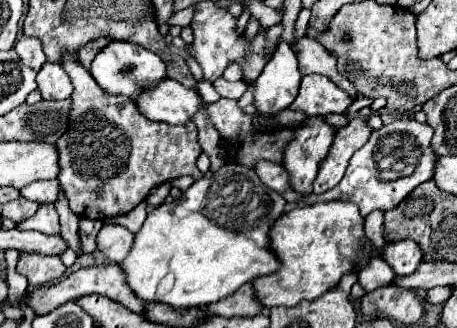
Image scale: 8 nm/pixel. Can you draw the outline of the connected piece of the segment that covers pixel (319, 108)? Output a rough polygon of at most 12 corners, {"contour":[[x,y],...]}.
{"contour":[[304,75],[288,109],[344,113],[352,99],[324,75]]}

